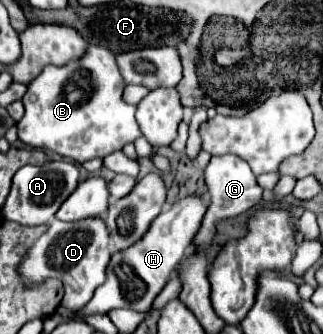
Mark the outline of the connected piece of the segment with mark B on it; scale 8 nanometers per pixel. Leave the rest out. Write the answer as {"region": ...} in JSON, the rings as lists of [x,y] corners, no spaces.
{"region":[[[89,46],[83,58],[67,66],[45,66],[23,96],[25,116],[17,124],[19,140],[31,148],[57,152],[79,164],[91,158],[105,158],[141,136],[135,122],[135,106],[123,100],[123,90],[125,82],[115,54],[101,46]]]}

